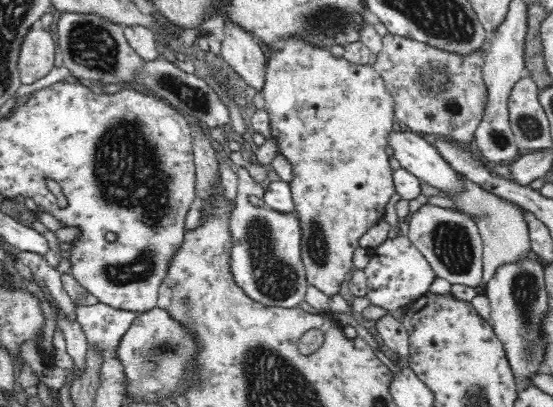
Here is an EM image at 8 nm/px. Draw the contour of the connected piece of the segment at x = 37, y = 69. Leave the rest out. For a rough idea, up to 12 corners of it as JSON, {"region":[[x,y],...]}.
{"region":[[31,26],[18,50],[21,83],[55,64],[47,27]]}

